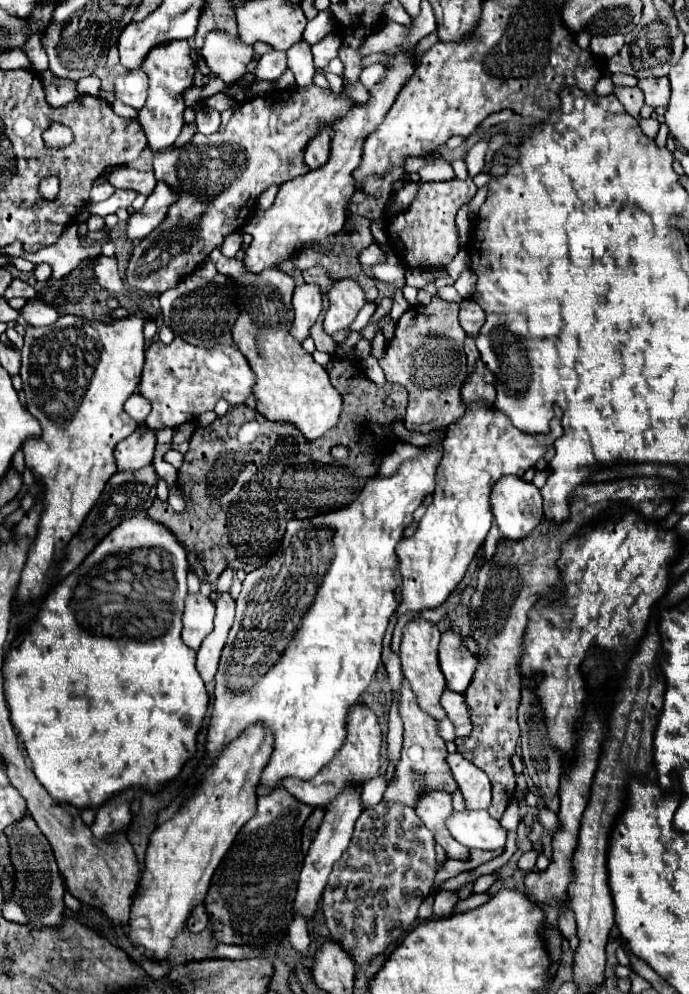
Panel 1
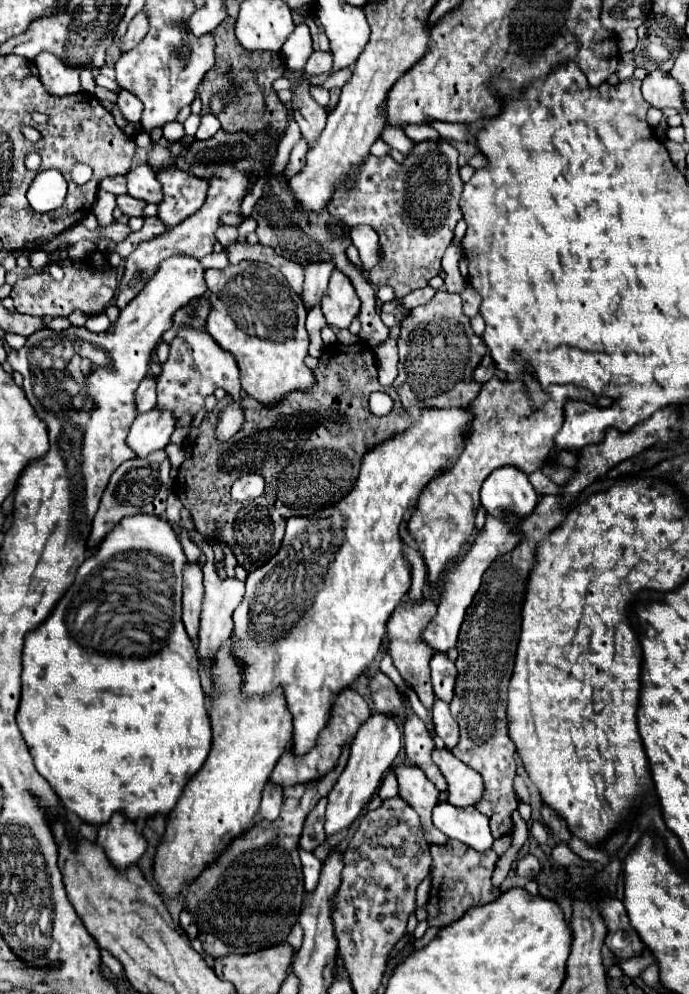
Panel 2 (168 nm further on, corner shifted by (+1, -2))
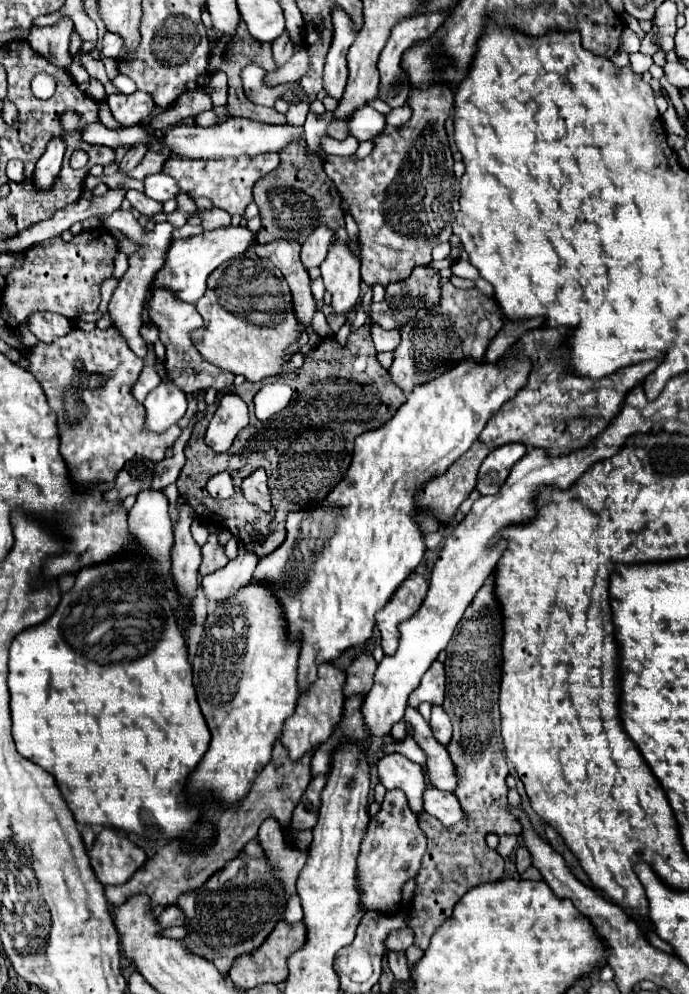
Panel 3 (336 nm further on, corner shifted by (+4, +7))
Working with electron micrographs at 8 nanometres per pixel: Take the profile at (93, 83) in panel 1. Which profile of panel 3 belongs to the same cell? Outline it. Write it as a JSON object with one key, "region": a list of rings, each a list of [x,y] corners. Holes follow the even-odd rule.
{"region":[[[118,74],[114,80],[112,80],[112,84],[116,86],[116,88],[122,94],[132,94],[134,90],[136,90],[136,86],[134,86],[134,82],[130,80],[126,75]]]}

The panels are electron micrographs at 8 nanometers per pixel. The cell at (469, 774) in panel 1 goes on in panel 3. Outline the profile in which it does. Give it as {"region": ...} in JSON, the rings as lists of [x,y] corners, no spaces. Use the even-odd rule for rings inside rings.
{"region":[[[406,708],[404,720],[412,724],[412,728],[414,728],[414,740],[418,742],[418,746],[428,756],[426,770],[428,770],[430,782],[438,790],[454,792],[456,786],[458,786],[458,776],[456,776],[456,768],[454,768],[454,764],[450,760],[448,750],[438,740],[434,740],[430,726],[426,724],[426,720],[420,716],[420,712],[416,708]]]}

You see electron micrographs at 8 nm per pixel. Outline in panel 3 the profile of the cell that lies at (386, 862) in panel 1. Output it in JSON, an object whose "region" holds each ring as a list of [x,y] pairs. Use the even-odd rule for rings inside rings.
{"region":[[[390,790],[384,796],[384,802],[376,816],[370,816],[366,826],[358,868],[356,868],[356,888],[358,888],[358,906],[364,912],[390,914],[398,912],[402,902],[402,886],[406,880],[414,880],[418,876],[422,856],[426,852],[426,834],[418,826],[418,818],[408,808],[406,796],[400,790]]]}

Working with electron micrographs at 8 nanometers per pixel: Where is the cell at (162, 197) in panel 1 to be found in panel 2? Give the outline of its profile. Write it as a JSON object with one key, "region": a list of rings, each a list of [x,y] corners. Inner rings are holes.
{"region":[[[163,169],[159,171],[159,181],[163,183],[163,201],[159,203],[159,219],[175,227],[189,215],[201,209],[207,197],[207,179],[199,179],[189,171]]]}

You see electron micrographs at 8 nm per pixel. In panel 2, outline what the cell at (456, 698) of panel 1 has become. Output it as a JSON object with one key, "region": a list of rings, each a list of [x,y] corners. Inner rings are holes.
{"region":[[[437,699],[431,709],[431,715],[435,723],[435,733],[445,741],[447,749],[453,749],[459,741],[459,727],[457,727],[457,721],[449,713],[449,703]]]}

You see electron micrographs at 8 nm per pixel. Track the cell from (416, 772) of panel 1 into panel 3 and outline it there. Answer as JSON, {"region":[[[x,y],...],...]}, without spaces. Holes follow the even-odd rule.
{"region":[[[370,652],[360,654],[354,664],[346,670],[346,686],[344,694],[350,696],[366,696],[374,684],[374,672],[376,672],[376,660]]]}

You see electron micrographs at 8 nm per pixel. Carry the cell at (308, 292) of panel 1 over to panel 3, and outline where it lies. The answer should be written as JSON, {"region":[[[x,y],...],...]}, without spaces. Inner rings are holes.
{"region":[[[328,226],[314,228],[314,232],[302,244],[302,252],[300,252],[300,258],[302,258],[302,264],[306,270],[316,268],[324,262],[332,240],[334,240],[334,232]]]}

